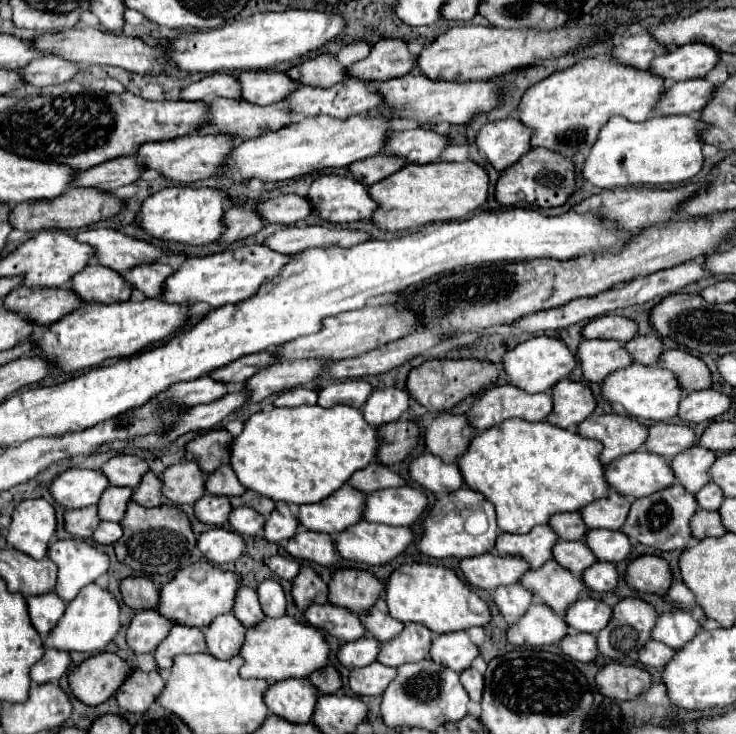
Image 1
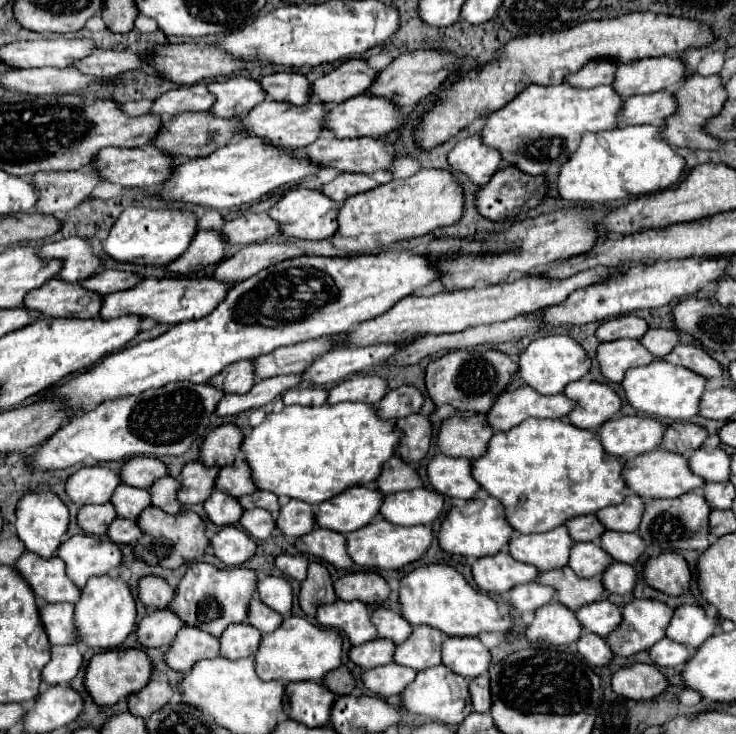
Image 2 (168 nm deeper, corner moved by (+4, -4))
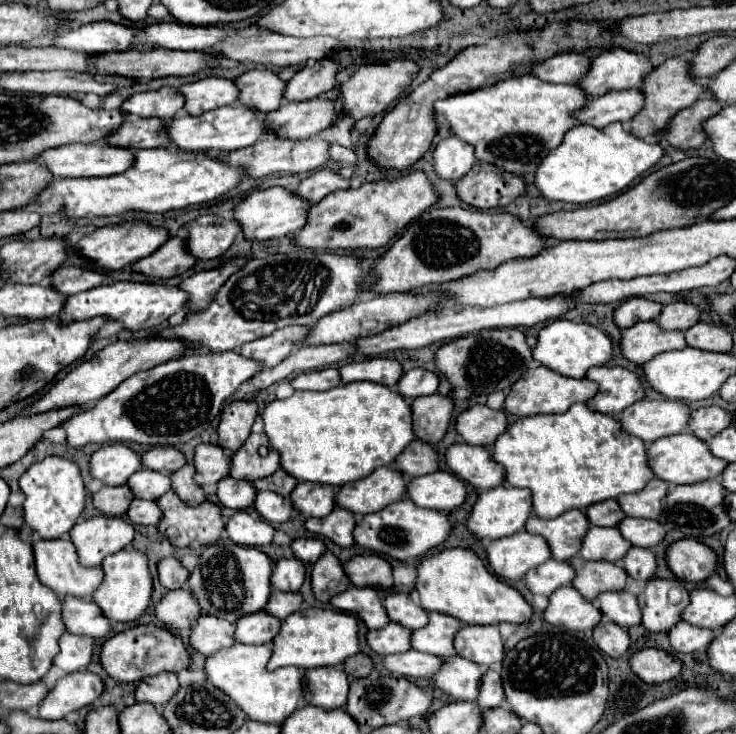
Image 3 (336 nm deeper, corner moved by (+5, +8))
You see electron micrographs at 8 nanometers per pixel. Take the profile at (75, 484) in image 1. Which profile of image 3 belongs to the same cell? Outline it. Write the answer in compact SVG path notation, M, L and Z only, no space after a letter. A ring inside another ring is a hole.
M115 442L115 444L105 444L105 446L101 446L101 448L93 454L93 458L91 458L91 476L103 480L107 486L123 486L133 472L141 470L141 466L143 466L143 464L141 464L141 454L139 454L139 452L131 450L127 444Z

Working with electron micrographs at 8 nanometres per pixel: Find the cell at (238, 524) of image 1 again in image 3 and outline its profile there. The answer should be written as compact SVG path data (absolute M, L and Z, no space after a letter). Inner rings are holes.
M259 492L255 500L255 508L261 514L261 518L271 524L287 522L293 514L291 498L283 498L277 492Z

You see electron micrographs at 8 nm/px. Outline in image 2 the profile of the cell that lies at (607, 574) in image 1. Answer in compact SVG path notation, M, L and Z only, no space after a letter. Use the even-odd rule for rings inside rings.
M612 562L602 572L602 584L604 590L610 594L628 594L636 584L636 570L630 564Z

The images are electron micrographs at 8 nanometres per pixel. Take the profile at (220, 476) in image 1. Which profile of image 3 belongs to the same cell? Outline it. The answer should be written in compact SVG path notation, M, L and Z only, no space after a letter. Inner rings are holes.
M251 434L247 442L233 454L233 464L231 464L231 476L239 480L257 480L257 478L247 478L247 476L271 476L277 468L281 466L279 462L279 452L269 446L269 438L265 434ZM267 446L267 452L259 452L259 448Z

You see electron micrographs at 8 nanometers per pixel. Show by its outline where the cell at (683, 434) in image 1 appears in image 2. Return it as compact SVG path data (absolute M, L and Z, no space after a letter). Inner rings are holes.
M672 422L666 426L658 448L674 452L674 454L690 456L690 452L700 448L704 440L706 440L704 428L696 424L688 424L688 422Z

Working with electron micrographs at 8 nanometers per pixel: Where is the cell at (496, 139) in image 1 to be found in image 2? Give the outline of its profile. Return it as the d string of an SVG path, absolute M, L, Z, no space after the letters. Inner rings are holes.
M476 134L460 140L448 154L448 162L452 170L464 172L474 180L474 184L484 186L500 168L502 156L496 148L488 148L482 142L482 136Z

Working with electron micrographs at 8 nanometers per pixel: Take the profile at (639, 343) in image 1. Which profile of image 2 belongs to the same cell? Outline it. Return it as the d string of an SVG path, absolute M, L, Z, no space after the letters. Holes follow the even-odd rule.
M648 330L640 338L642 346L654 356L654 358L664 358L672 348L678 344L678 332L676 330Z

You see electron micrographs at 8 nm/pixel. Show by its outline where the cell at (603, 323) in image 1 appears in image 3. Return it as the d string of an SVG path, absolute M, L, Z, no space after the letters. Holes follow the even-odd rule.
M629 298L615 310L615 322L619 328L631 328L637 322L655 320L661 314L663 306L647 298Z

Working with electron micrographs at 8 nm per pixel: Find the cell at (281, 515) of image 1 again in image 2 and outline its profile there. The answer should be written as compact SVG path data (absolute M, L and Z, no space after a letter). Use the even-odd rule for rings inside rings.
M290 500L282 504L276 518L276 528L286 538L298 538L312 530L314 526L314 508L302 500Z

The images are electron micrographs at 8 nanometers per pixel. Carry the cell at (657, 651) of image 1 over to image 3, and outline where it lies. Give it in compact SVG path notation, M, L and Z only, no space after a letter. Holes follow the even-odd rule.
M681 620L675 628L669 630L669 640L675 652L699 652L705 650L713 642L715 634L709 628L693 626L685 620Z

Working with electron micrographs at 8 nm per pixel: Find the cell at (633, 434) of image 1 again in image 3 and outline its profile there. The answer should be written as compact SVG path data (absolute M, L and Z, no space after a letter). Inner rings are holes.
M641 400L619 414L621 424L633 436L645 440L647 444L657 438L681 434L689 428L691 410L687 404L677 400Z

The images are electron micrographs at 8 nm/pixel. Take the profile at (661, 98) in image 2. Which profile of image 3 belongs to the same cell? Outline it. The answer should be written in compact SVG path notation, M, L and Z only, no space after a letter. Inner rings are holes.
M621 90L609 92L601 98L591 98L579 112L573 112L573 118L579 124L591 124L595 128L605 128L613 122L629 122L643 104L641 90Z

